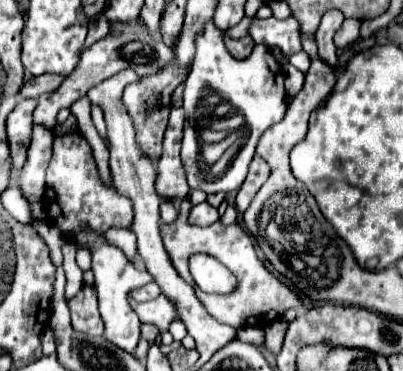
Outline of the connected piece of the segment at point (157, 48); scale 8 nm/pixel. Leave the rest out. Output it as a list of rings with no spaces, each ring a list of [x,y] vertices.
[[[128,30],[116,36],[106,36],[102,40],[98,40],[86,54],[82,54],[82,60],[78,64],[78,68],[74,70],[74,74],[70,74],[62,86],[54,92],[42,94],[38,98],[38,106],[34,110],[34,124],[38,126],[46,126],[54,132],[56,128],[56,114],[62,108],[68,108],[72,102],[76,102],[78,98],[82,98],[92,86],[96,86],[98,82],[114,76],[116,72],[124,70],[124,68],[132,68],[138,76],[146,76],[146,74],[154,74],[158,72],[162,66],[166,66],[168,62],[174,60],[174,52],[170,50],[170,46],[166,46],[164,42],[156,42],[152,40],[148,30]]]

